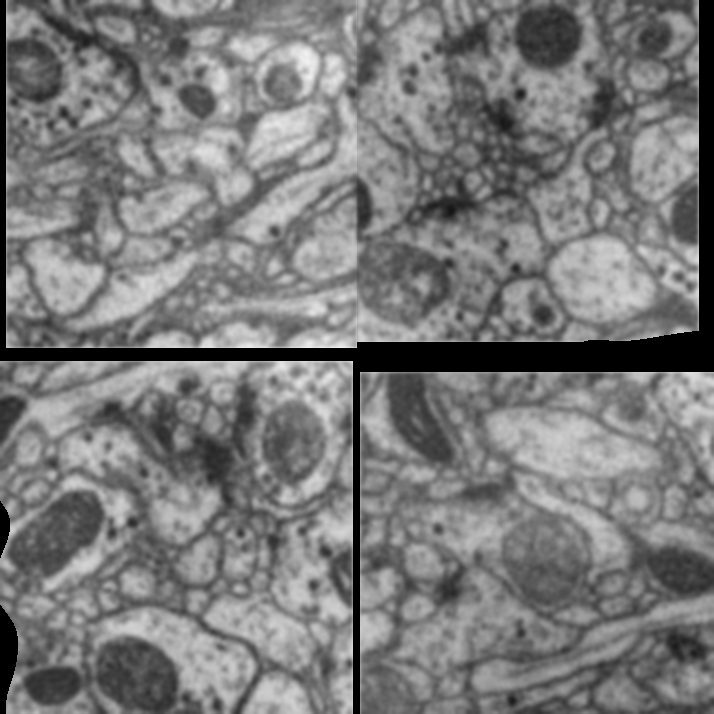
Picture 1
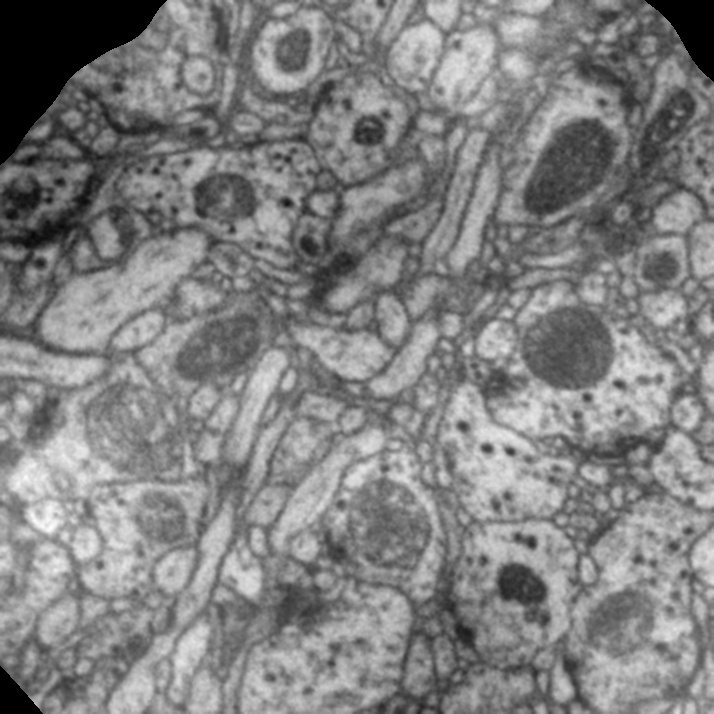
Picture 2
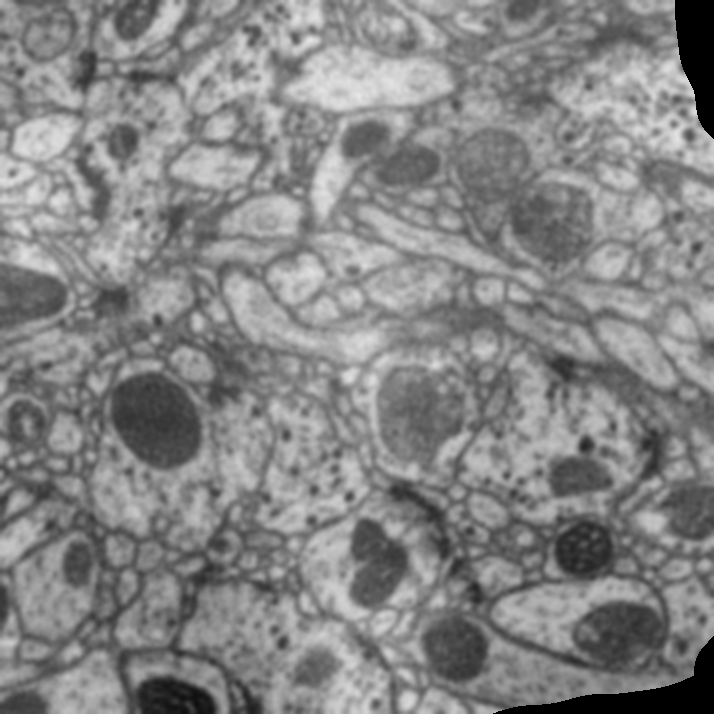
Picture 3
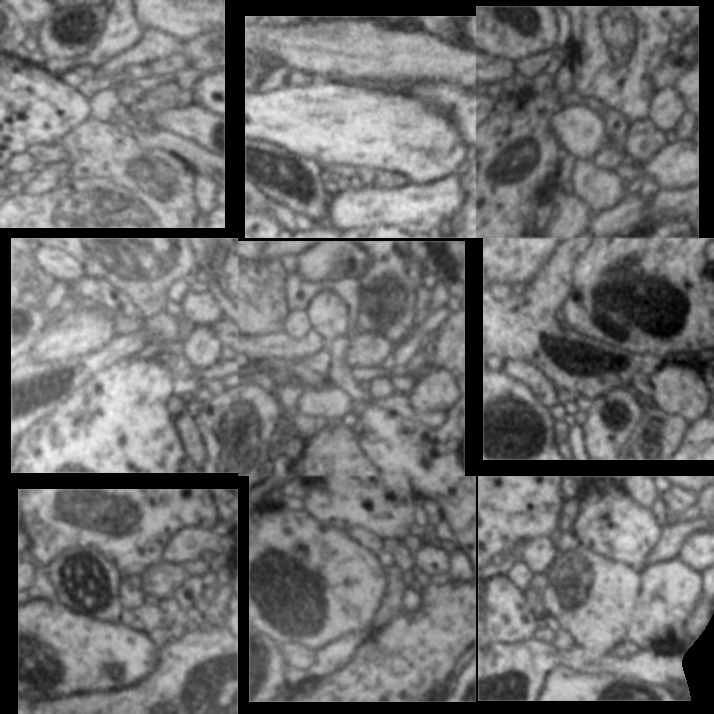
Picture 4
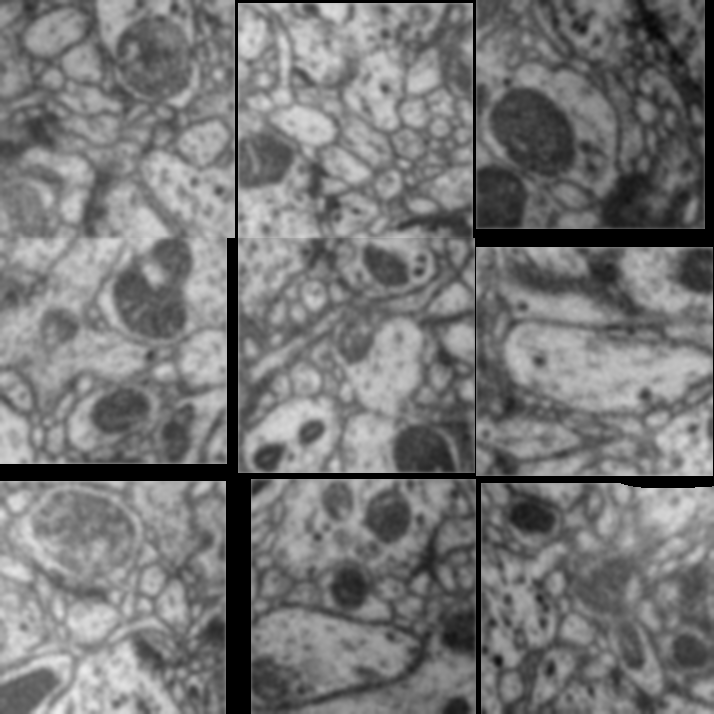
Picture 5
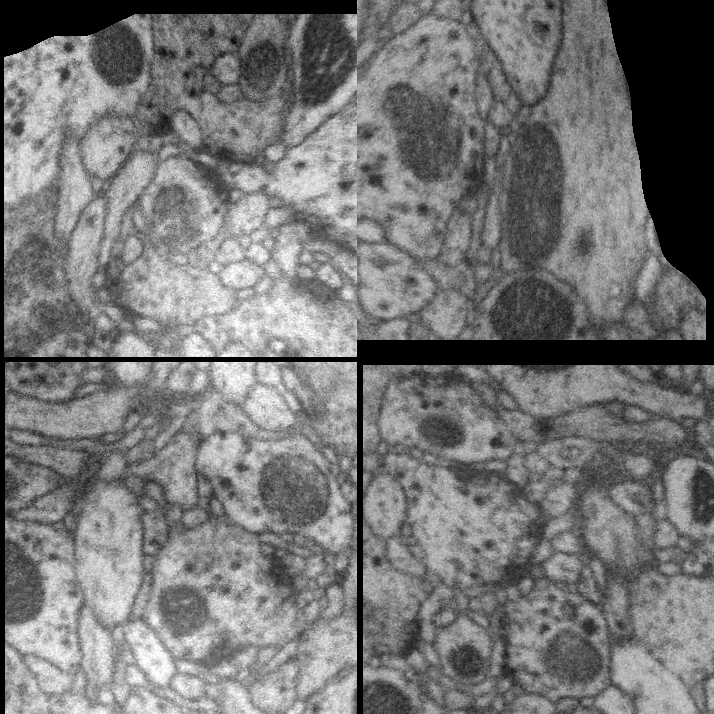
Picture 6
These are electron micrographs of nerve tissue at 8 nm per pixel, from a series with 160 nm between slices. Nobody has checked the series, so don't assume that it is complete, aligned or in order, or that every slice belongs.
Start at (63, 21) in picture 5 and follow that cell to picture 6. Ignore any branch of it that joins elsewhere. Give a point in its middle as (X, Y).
(233, 373)

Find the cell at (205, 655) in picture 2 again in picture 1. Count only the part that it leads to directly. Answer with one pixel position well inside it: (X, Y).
(88, 366)

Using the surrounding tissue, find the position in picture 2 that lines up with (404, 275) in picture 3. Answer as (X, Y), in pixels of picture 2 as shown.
(292, 438)

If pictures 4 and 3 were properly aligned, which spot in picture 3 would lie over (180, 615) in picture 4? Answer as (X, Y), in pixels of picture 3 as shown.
(484, 569)

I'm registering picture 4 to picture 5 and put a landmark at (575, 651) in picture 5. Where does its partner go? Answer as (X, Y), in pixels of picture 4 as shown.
(103, 139)

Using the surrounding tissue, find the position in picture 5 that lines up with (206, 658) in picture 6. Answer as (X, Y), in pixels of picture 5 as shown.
(301, 176)

